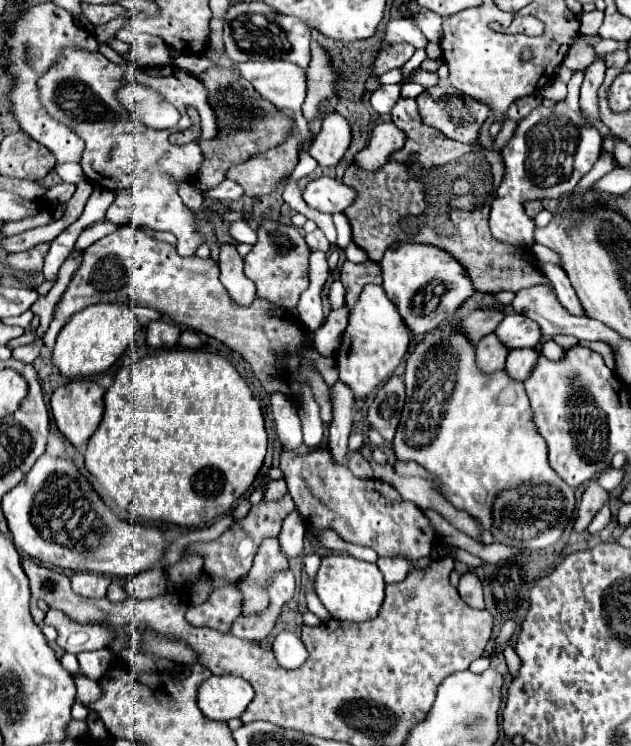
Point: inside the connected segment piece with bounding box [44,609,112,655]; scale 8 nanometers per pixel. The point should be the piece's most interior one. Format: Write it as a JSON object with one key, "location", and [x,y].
{"location":[70,636]}

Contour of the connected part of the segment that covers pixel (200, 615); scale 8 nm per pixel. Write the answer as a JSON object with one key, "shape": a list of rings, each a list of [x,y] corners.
{"shape":[[[238,587],[214,589],[210,599],[202,605],[190,605],[186,621],[194,627],[210,627],[220,633],[230,633],[232,621],[240,615],[242,593]]]}

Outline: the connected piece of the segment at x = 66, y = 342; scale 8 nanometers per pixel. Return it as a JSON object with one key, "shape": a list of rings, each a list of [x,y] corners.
{"shape":[[[112,303],[90,305],[74,313],[72,319],[62,327],[54,345],[52,363],[60,369],[64,377],[70,379],[100,375],[108,367],[112,367],[116,359],[124,353],[124,349],[134,339],[136,329],[138,329],[138,321],[128,305],[112,305]]]}

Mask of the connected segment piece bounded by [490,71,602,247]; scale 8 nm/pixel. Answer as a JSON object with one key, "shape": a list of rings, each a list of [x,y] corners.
{"shape":[[[576,71],[568,81],[568,97],[554,107],[540,105],[520,121],[510,145],[504,147],[504,179],[496,191],[490,211],[490,229],[496,239],[516,241],[530,247],[534,243],[534,225],[524,213],[524,203],[534,199],[558,199],[570,195],[574,185],[594,167],[602,149],[602,135],[584,121],[578,107],[582,73]]]}

